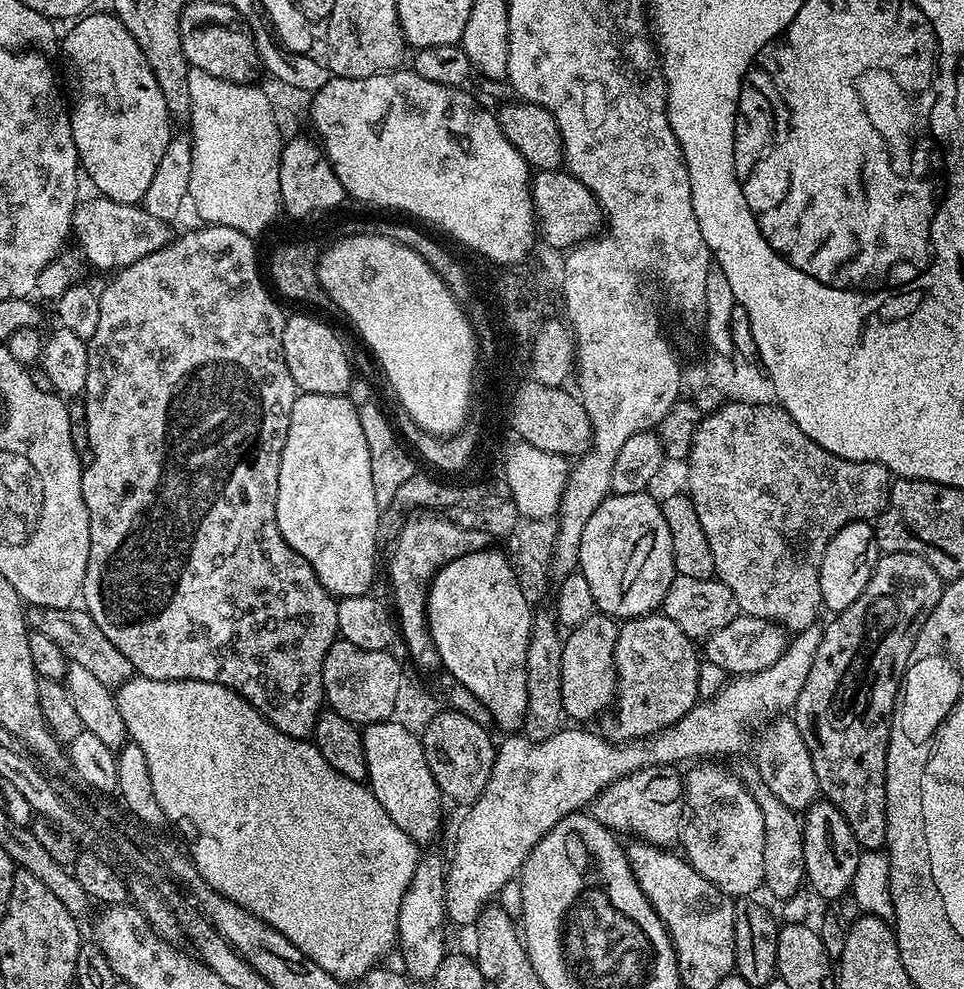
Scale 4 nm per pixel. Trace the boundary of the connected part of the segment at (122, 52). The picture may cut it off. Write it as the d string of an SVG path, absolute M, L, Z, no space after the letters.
M108 10L96 11L79 17L71 25L73 28L62 36L64 72L68 75L68 88L72 91L70 115L76 159L79 167L88 171L99 195L123 204L140 204L154 178L154 170L158 170L162 154L166 154L166 146L172 141L174 121L154 78L154 70L150 70L150 62L146 62L146 54L142 54L142 46L134 42L130 30L126 30L119 16Z

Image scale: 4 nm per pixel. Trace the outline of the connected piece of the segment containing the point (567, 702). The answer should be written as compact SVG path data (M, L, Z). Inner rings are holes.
M594 614L563 637L561 696L564 714L569 721L588 722L584 720L603 717L613 707L616 698L614 650L619 633L620 624L613 617Z

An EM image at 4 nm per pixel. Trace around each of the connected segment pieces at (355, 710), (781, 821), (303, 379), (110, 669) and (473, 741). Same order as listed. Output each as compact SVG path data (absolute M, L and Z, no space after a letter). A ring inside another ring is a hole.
M337 638L322 666L324 699L331 711L342 714L342 718L357 726L393 719L402 665L392 655L391 651L366 650L346 639Z
M740 758L735 761L734 771L736 777L743 782L748 793L754 798L754 802L758 802L758 810L762 810L762 822L764 823L764 841L762 842L763 887L769 888L777 896L777 901L783 902L799 893L806 884L804 825L796 811L790 806L786 806L786 802L781 802L774 795L774 790L770 790L770 786L766 786L766 782L755 763L751 759L744 759L748 758Z
M292 316L284 321L282 334L282 354L286 358L286 366L290 366L290 378L294 378L297 389L301 393L330 394L331 396L345 395L354 377L352 364L348 361L348 352L342 341L336 337L336 332L328 324L323 324L316 316Z
M83 607L36 608L33 613L30 616L31 627L46 634L46 638L51 638L71 663L86 666L86 670L101 680L102 686L118 689L134 675L126 654L122 654L122 650L118 650L118 646L114 646L114 642L110 642L102 630L98 630L98 622L94 622L94 618Z
M440 710L425 723L422 731L426 762L434 782L438 782L441 793L456 804L467 806L475 802L490 782L490 770L494 770L497 745L492 744L489 729L471 721L466 714Z

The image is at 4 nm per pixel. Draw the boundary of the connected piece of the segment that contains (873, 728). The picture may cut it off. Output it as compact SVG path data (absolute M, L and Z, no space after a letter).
M890 552L881 555L876 561L876 569L862 594L846 610L831 617L829 624L823 625L822 642L818 642L818 654L814 654L814 666L810 666L810 675L806 677L806 686L802 686L802 694L798 694L798 702L794 709L794 719L802 738L806 742L806 750L810 750L810 758L814 762L814 774L818 774L821 793L846 818L854 838L864 850L880 850L886 842L886 750L888 749L888 735L892 725L892 713L896 711L896 701L900 694L900 685L904 679L904 672L908 668L908 659L914 650L914 642L926 622L926 618L938 606L938 598L942 598L945 581L928 563L909 552Z

